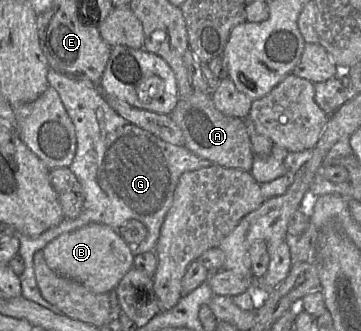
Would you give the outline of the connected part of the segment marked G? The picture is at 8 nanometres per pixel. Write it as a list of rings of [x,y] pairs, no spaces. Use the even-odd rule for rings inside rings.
[[[54,69],[48,71],[49,86],[55,88],[59,93],[64,107],[70,116],[76,131],[77,149],[73,162],[69,169],[77,177],[85,195],[84,207],[81,214],[75,219],[64,219],[59,225],[52,227],[38,236],[20,235],[19,254],[24,261],[24,271],[19,276],[22,289],[22,297],[34,302],[56,314],[62,312],[41,295],[34,273],[34,254],[51,242],[56,237],[75,231],[88,224],[100,223],[107,225],[119,233],[120,228],[131,219],[142,222],[147,228],[147,236],[133,248],[134,255],[155,251],[162,224],[167,212],[172,206],[174,191],[181,175],[187,171],[210,167],[213,163],[202,159],[189,151],[185,146],[177,146],[168,143],[145,129],[129,122],[120,116],[107,102],[103,92],[97,83],[87,79],[78,79],[67,76]]]

